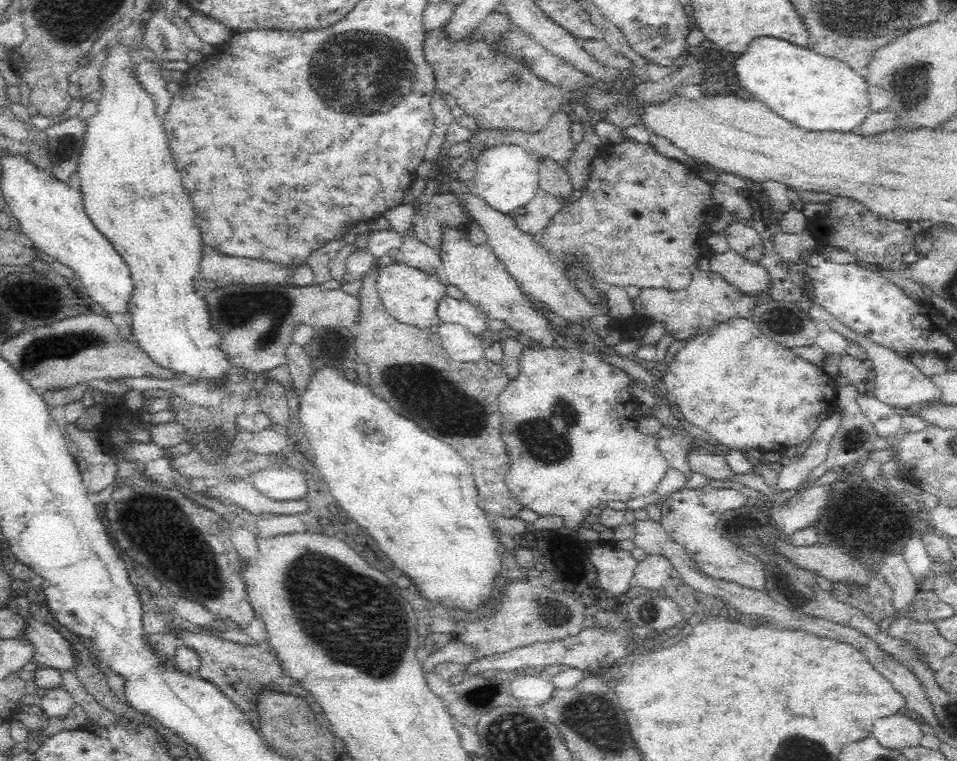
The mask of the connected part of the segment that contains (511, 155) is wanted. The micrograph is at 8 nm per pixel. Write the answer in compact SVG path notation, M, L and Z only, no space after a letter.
M518 145L496 146L480 152L476 158L473 181L476 195L504 215L526 207L539 188L539 166L536 160Z

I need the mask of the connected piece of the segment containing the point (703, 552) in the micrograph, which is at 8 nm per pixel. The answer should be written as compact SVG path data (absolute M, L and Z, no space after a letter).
M710 486L700 490L680 488L673 492L666 500L667 503L662 506L660 523L666 534L684 547L698 568L711 578L734 582L758 592L766 592L767 565L758 556L749 555L746 550L738 549L717 529L717 524L725 512L742 508L748 500L744 494L732 488Z

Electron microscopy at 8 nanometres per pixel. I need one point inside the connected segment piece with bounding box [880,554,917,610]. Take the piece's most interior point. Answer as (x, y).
(894, 571)

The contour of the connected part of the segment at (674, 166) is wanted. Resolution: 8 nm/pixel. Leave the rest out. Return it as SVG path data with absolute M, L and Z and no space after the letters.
M626 139L618 145L603 144L588 165L588 172L582 196L576 202L565 204L550 218L548 226L531 239L567 270L591 278L600 287L684 290L692 280L698 256L708 252L706 240L712 234L710 222L720 208L712 200L710 184L698 176L697 167L688 168L656 152L650 144Z

